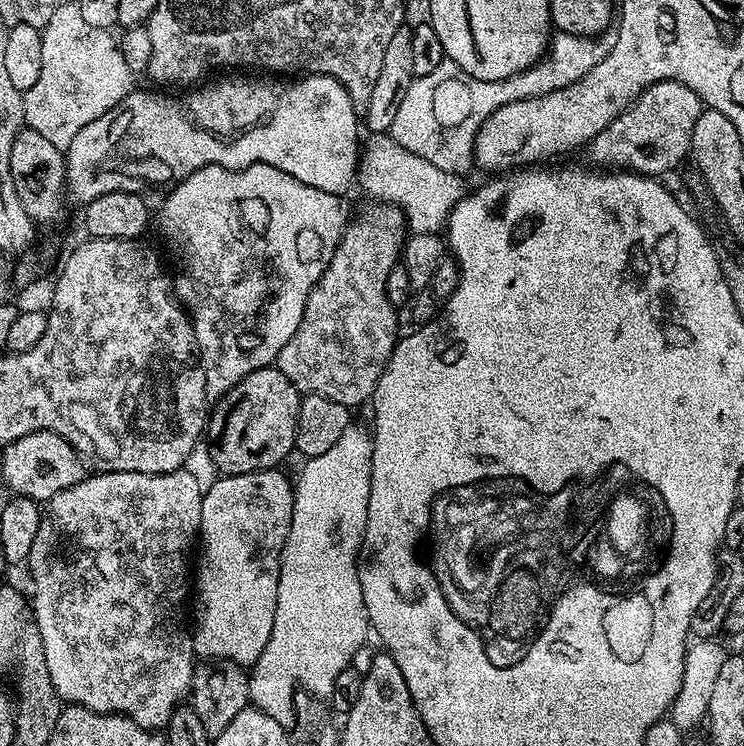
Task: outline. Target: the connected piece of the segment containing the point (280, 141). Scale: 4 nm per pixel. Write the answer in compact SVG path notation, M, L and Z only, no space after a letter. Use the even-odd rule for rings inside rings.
M228 74L225 75L228 76L225 80L209 79L191 90L181 91L184 92L181 96L167 96L164 93L167 91L164 90L156 90L160 92L139 92L139 90L129 92L128 97L119 106L111 108L106 114L102 114L102 118L94 118L94 122L90 122L90 126L82 126L82 130L78 130L78 134L74 134L74 142L70 142L70 146L64 152L64 178L67 195L80 200L81 205L86 205L96 196L131 189L133 187L132 180L145 180L148 184L165 184L165 186L168 186L173 181L186 179L194 170L198 170L207 164L217 164L223 168L245 168L251 164L269 164L294 178L298 178L298 182L306 182L306 186L314 186L318 190L326 190L337 194L343 193L343 188L357 179L358 157L362 151L361 137L356 137L358 110L352 104L352 99L347 90L334 78L315 74L304 74L299 78L264 78L268 80L247 80L246 77L240 75L244 74Z

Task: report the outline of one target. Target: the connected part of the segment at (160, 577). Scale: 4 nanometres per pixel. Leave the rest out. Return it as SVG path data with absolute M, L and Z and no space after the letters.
M179 468L173 472L163 472L162 474L142 474L141 472L106 472L97 471L97 476L92 474L85 475L84 479L79 480L74 486L70 486L66 490L62 490L58 494L54 494L52 500L47 501L46 507L43 509L40 517L40 525L38 526L38 534L34 537L34 546L30 546L30 554L26 561L26 569L32 575L32 592L30 591L30 607L32 610L32 618L36 621L40 637L42 638L42 646L46 654L46 670L50 670L50 682L54 682L54 690L60 695L61 701L68 704L77 704L83 708L89 708L95 712L110 712L122 716L129 716L134 722L138 722L138 726L143 728L151 728L153 730L167 729L170 722L171 714L176 708L185 703L186 697L189 695L192 687L192 669L194 667L194 653L192 651L193 633L190 631L190 624L184 621L184 607L190 604L190 568L188 572L188 556L184 552L188 552L192 548L192 543L197 543L200 535L200 519L202 518L202 502L204 501L204 492L198 486L198 481L190 475L185 468Z

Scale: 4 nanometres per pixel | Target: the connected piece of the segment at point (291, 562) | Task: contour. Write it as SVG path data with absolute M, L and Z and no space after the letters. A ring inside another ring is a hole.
M349 422L346 431L342 433L342 438L326 450L326 454L309 456L303 461L304 469L300 472L300 477L295 477L294 491L292 494L292 521L288 531L288 540L284 544L284 549L280 551L280 577L278 578L278 606L274 610L274 630L270 630L270 638L262 650L262 654L257 658L256 663L251 665L248 677L248 699L255 707L261 708L270 718L274 718L278 723L287 725L288 719L291 721L294 716L294 701L298 689L303 690L316 698L331 697L334 690L334 682L337 681L338 674L346 670L352 663L354 652L366 643L370 636L370 621L368 611L362 598L362 586L360 585L360 569L358 567L358 557L360 555L360 543L364 540L364 531L368 521L368 507L370 506L370 482L372 481L372 437L373 433L368 432L362 425L356 422Z

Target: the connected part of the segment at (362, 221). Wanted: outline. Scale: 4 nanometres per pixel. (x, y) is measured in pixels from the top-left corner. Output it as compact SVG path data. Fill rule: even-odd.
M392 203L369 204L341 236L332 263L306 298L304 317L298 330L294 330L294 338L282 346L274 361L301 394L334 398L334 402L342 402L350 410L363 400L373 399L378 378L398 339L398 308L388 300L386 278L401 259L406 239L405 214Z

